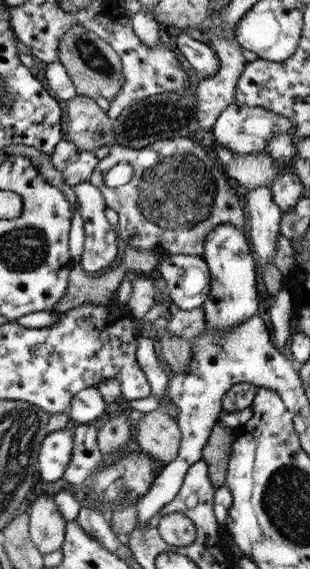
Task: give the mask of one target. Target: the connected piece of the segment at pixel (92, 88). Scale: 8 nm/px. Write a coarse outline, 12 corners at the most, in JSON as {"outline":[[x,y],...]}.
{"outline":[[81,23],[58,60],[78,95],[111,102],[125,78],[119,55]]}

